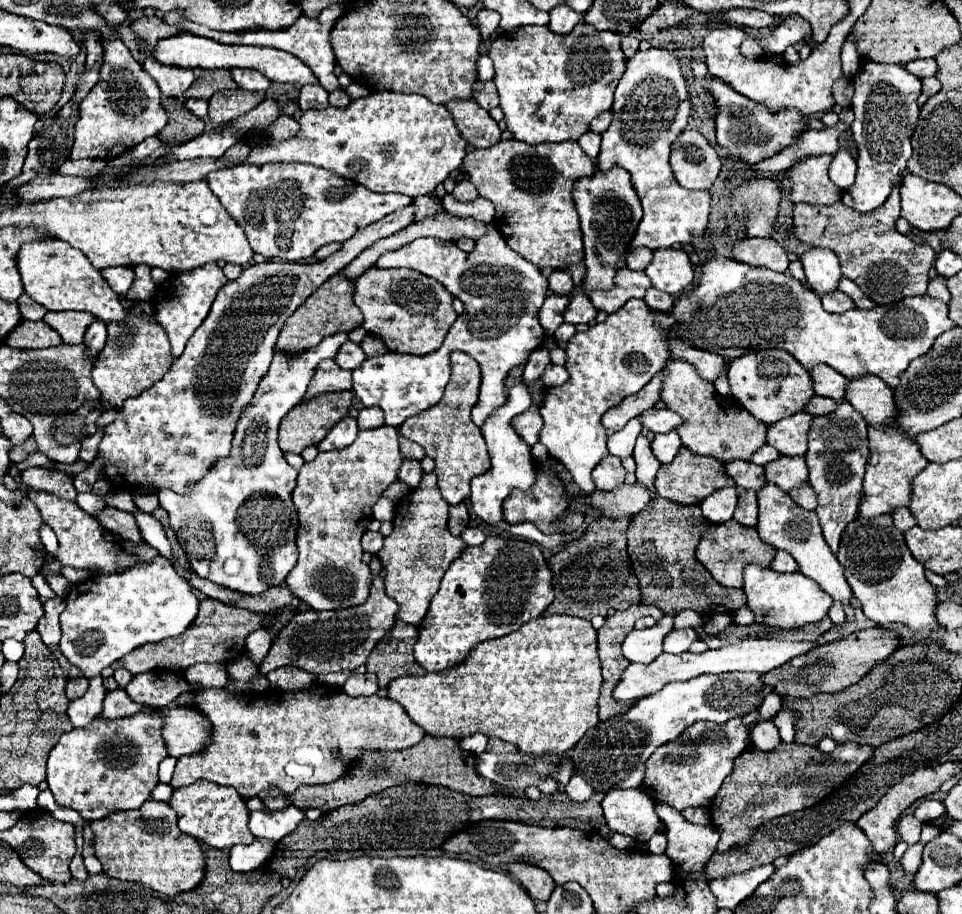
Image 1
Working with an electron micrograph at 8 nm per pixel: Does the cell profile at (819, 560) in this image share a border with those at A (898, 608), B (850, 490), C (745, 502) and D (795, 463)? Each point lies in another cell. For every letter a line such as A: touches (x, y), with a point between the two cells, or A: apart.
A: touches (846, 581)
B: touches (822, 533)
C: touches (757, 509)
D: touches (777, 486)

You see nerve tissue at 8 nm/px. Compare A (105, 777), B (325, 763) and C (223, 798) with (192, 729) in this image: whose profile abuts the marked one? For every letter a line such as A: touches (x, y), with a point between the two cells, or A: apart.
A: touches (161, 732)
B: touches (211, 734)
C: apart

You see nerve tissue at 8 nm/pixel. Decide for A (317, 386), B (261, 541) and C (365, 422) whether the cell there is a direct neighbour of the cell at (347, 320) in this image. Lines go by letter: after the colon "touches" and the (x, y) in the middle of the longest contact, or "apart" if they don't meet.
A: apart
B: touches (303, 350)
C: apart

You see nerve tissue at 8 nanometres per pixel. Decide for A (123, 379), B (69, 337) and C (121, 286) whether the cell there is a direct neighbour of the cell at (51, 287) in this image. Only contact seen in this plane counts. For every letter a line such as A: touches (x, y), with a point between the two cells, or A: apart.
A: touches (118, 320)
B: touches (74, 310)
C: touches (108, 284)

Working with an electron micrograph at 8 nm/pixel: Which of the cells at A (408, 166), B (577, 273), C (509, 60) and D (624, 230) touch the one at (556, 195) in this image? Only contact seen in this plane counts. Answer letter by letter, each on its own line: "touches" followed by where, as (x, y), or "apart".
A: touches (462, 160)
B: touches (570, 263)
C: touches (555, 142)
D: touches (576, 209)

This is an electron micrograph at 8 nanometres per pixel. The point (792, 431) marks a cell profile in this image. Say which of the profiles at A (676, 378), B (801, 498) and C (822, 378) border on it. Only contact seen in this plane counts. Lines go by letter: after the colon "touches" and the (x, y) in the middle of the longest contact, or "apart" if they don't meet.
A: touches (766, 434)
B: apart
C: apart

